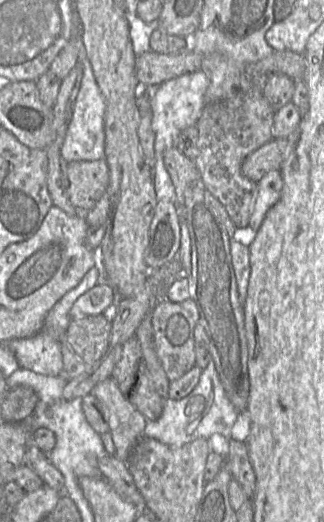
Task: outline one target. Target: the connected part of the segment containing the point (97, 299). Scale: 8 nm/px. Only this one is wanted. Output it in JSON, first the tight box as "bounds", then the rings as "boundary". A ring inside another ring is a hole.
{"bounds":[70,284,116,318],"boundary":[[[97,284],[81,295],[70,310],[72,318],[111,313],[116,308],[116,292],[111,284]]]}

